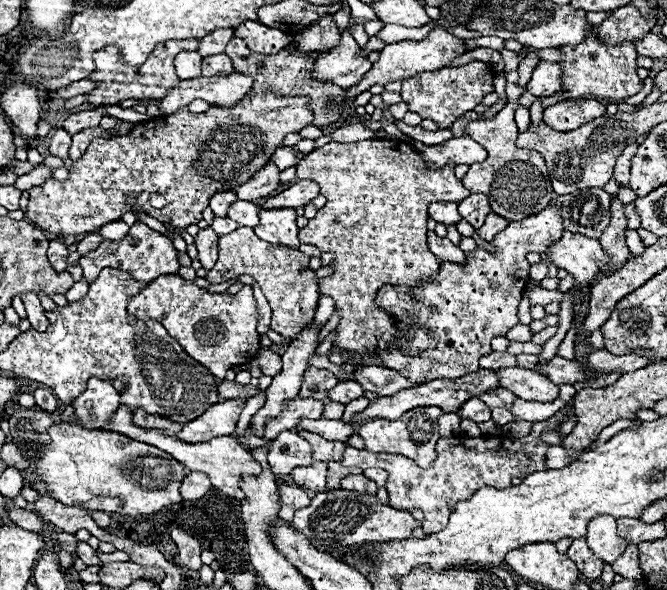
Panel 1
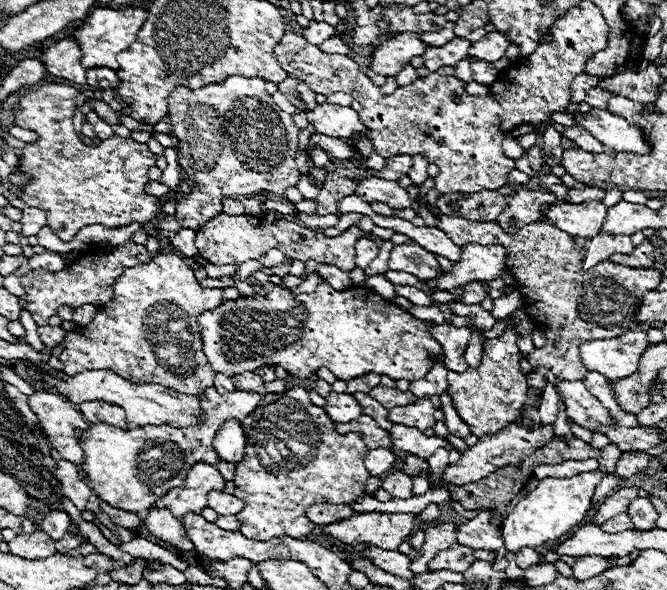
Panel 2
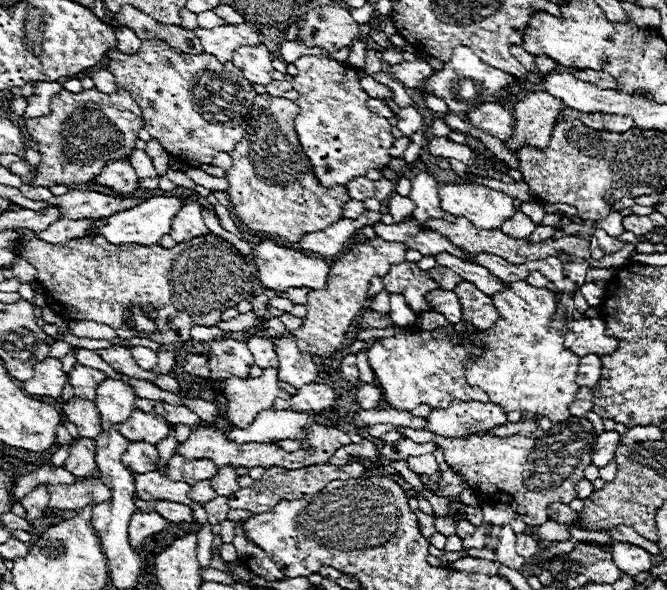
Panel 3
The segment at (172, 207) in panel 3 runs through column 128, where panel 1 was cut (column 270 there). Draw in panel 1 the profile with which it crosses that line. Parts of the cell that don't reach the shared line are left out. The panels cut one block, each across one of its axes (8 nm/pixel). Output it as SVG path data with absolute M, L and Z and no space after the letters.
M276 208L276 210L264 210L258 212L260 224L254 226L254 232L260 240L276 244L276 246L290 246L298 248L298 226L296 226L296 212L288 208Z

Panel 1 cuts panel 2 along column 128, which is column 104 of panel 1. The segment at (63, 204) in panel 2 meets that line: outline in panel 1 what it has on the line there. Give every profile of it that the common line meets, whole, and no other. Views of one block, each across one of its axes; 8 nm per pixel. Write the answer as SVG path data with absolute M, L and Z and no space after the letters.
M264 94L252 96L250 100L244 98L228 110L212 106L208 112L194 114L188 108L180 108L172 116L136 124L126 136L118 136L112 140L94 138L88 150L68 170L68 180L58 182L48 178L44 186L30 188L30 204L26 214L38 228L48 230L56 236L90 234L106 222L120 220L124 212L132 210L128 204L124 204L124 198L130 192L136 196L136 208L158 218L160 222L172 224L174 228L198 224L212 192L224 192L224 188L232 190L244 184L244 180L248 180L252 172L268 164L270 154L282 144L282 138L286 134L300 132L312 122L312 112L306 108L306 104L308 98L276 98L272 94Z

